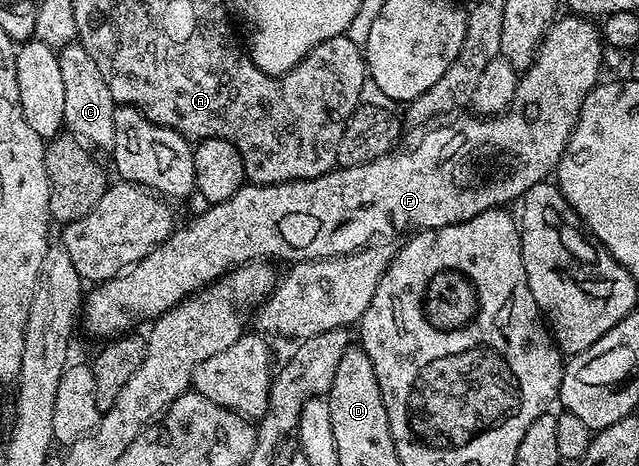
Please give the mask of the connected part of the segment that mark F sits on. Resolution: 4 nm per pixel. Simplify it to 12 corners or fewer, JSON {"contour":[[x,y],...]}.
{"contour":[[552,23],[502,115],[244,185],[81,303],[99,341],[256,261],[352,255],[522,200],[605,44]]}

